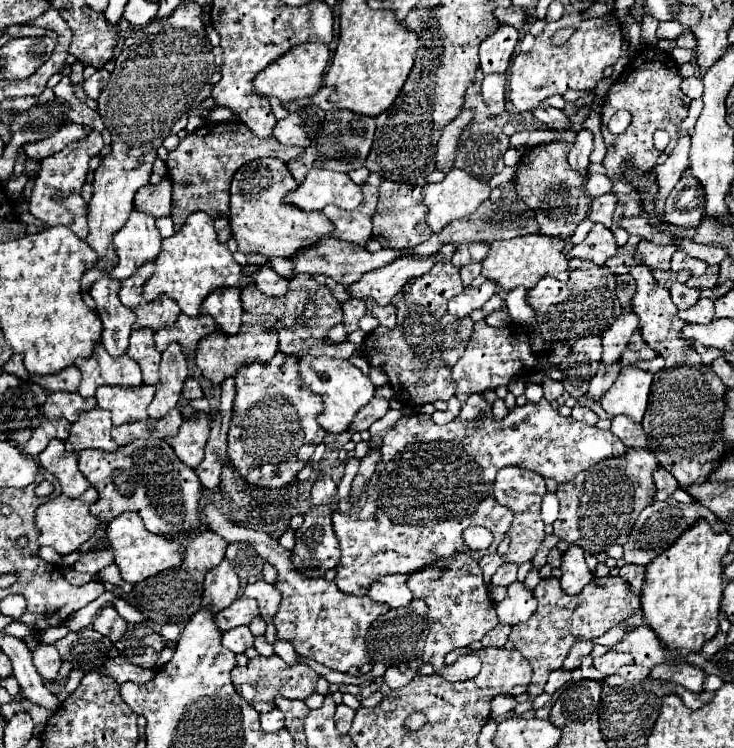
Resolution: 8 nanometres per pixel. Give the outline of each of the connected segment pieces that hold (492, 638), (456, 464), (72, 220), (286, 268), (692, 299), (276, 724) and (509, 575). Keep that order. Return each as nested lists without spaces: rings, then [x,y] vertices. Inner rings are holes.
[[[497,626],[495,630],[491,630],[483,640],[481,644],[483,646],[493,646],[493,648],[503,648],[505,642],[509,640],[509,632],[511,632],[511,626]]]
[[[471,394],[463,404],[461,414],[445,426],[433,424],[431,416],[427,414],[417,414],[411,418],[401,416],[399,422],[385,434],[377,470],[365,486],[365,494],[359,498],[357,506],[349,506],[347,500],[341,500],[337,514],[333,514],[333,530],[341,546],[341,560],[333,568],[335,584],[343,592],[363,596],[369,588],[369,582],[381,574],[411,574],[441,556],[449,558],[453,552],[469,552],[475,560],[495,552],[503,534],[511,526],[511,510],[497,504],[493,498],[495,472],[501,466],[523,466],[543,478],[555,478],[555,482],[561,484],[573,480],[579,472],[591,468],[593,464],[611,456],[623,456],[625,452],[627,446],[615,434],[563,418],[545,398],[541,398],[537,404],[527,402],[525,406],[515,406],[503,420],[493,416],[491,404],[483,398],[483,394]],[[479,410],[485,412],[487,420],[483,428],[471,432],[467,424],[479,414]],[[469,526],[489,528],[493,532],[493,544],[487,550],[471,550],[469,546],[461,544],[461,534]]]
[[[93,130],[83,142],[73,142],[65,146],[61,152],[57,152],[41,161],[41,170],[35,179],[33,196],[29,202],[29,210],[35,218],[45,222],[47,226],[65,224],[69,226],[79,238],[87,236],[87,204],[81,198],[81,186],[85,182],[85,176],[89,172],[89,160],[99,154],[104,147],[101,132]],[[53,202],[55,204],[49,204]],[[61,208],[61,212],[59,212]]]
[[[269,258],[267,264],[269,264],[279,276],[285,276],[287,280],[293,278],[293,276],[289,274],[289,272],[291,272],[291,262],[289,262],[289,260],[285,260],[285,258]]]
[[[675,282],[671,286],[671,300],[679,310],[691,308],[697,300],[699,300],[699,290],[697,288],[689,288],[687,284],[679,284]]]
[[[273,708],[267,714],[261,714],[261,728],[265,732],[277,732],[277,730],[281,730],[283,728],[283,714],[277,708]]]
[[[503,564],[495,574],[493,574],[493,578],[491,578],[491,582],[495,584],[495,586],[509,586],[509,584],[513,584],[515,580],[517,580],[517,564]]]

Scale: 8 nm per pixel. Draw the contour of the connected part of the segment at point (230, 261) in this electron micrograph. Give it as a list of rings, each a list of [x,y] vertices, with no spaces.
[[[195,212],[187,218],[183,228],[173,236],[163,240],[161,252],[155,260],[153,276],[143,284],[143,298],[151,302],[157,294],[167,294],[173,298],[187,316],[197,316],[201,302],[207,294],[215,288],[223,286],[237,286],[243,288],[249,278],[241,276],[243,266],[235,262],[233,254],[227,250],[225,244],[217,242],[217,234],[213,228],[213,218],[205,212]]]

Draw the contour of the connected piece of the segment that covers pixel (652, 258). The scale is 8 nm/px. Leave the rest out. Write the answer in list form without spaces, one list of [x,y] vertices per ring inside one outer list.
[[[641,240],[637,246],[637,258],[647,264],[649,268],[661,268],[661,270],[669,270],[671,264],[671,256],[677,250],[675,244],[653,244],[649,240]]]

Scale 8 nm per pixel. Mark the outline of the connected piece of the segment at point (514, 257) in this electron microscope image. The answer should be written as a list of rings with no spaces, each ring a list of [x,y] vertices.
[[[533,234],[533,236],[517,236],[511,240],[495,240],[489,248],[487,258],[483,264],[483,276],[495,280],[501,288],[513,290],[517,286],[533,288],[541,278],[553,276],[557,280],[569,280],[567,272],[567,256],[563,252],[567,240],[545,236],[545,234]]]

